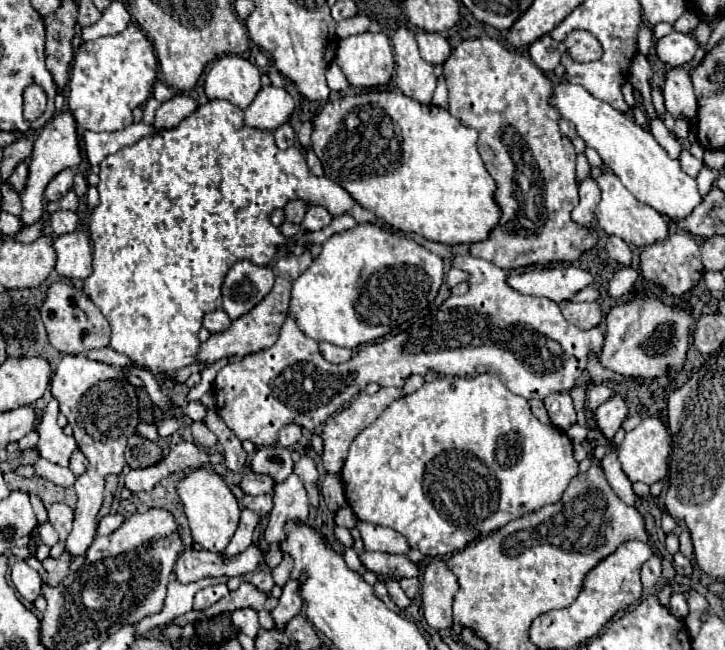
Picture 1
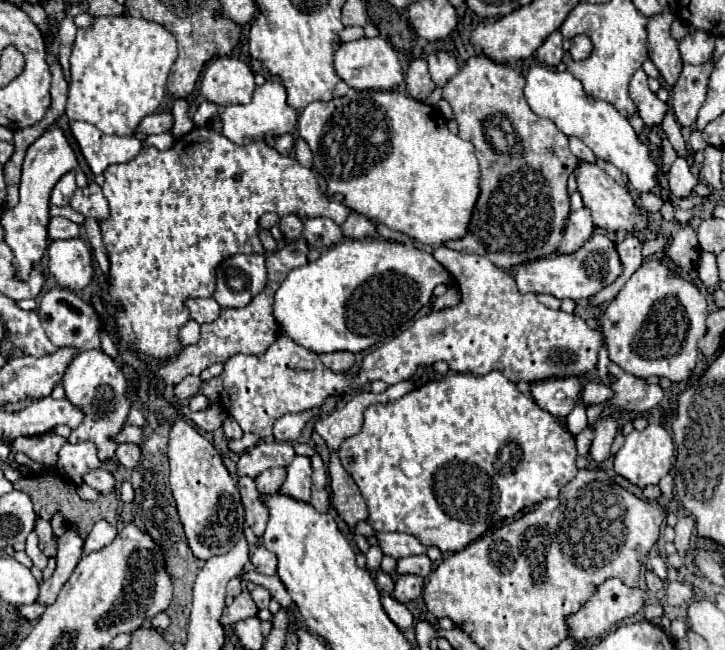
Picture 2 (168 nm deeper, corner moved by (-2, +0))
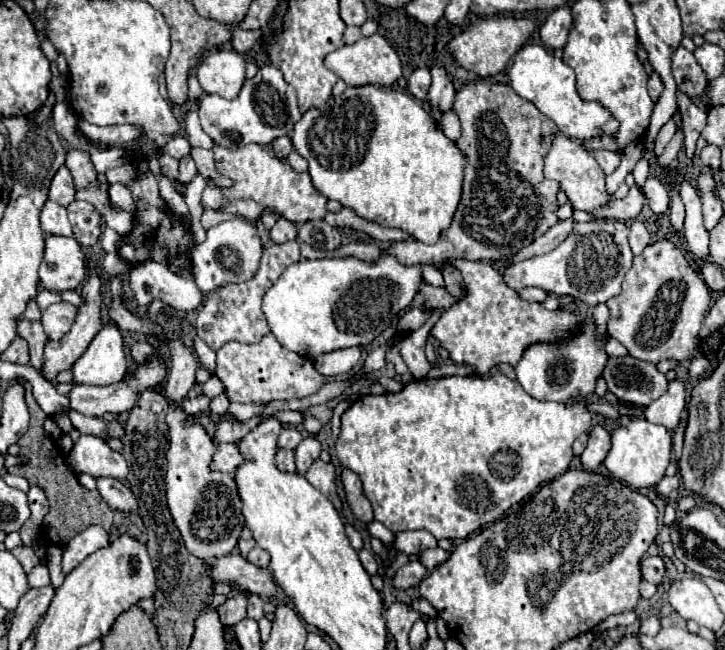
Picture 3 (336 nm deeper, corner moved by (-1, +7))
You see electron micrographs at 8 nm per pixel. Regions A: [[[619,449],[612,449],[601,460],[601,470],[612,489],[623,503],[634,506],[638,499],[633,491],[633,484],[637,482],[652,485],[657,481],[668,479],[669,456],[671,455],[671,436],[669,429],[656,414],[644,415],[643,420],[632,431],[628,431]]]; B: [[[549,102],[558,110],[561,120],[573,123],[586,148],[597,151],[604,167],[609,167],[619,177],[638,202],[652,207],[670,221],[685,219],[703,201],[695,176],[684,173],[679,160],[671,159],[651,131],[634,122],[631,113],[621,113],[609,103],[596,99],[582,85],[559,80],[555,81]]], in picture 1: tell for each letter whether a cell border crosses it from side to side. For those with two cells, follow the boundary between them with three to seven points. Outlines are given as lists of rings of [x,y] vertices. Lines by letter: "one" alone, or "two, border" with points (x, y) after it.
A: two, border (617, 449), (616, 455), (621, 470), (633, 483)
B: one

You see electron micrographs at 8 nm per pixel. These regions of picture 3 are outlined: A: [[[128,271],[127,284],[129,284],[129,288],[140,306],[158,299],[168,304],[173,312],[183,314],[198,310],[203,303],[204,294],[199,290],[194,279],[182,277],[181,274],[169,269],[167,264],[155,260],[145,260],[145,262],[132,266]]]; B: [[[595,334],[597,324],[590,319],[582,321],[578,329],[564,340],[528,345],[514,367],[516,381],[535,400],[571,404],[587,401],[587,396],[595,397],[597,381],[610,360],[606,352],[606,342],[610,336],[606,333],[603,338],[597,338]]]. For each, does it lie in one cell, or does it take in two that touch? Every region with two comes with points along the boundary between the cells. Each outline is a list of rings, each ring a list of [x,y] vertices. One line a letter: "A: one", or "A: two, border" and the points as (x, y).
A: one
B: one

